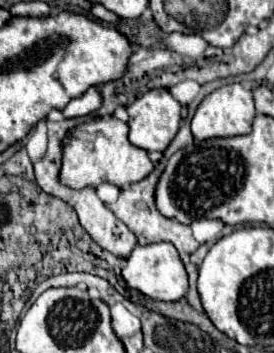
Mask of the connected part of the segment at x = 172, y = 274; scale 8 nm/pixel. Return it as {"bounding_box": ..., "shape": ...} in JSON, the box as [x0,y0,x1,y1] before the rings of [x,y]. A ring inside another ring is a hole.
{"bounding_box":[122,243,188,301],"shape":[[[172,243],[138,245],[130,253],[130,257],[124,261],[122,275],[132,289],[136,289],[142,295],[156,299],[156,301],[180,301],[188,293],[188,273],[186,273],[184,263]]]}

